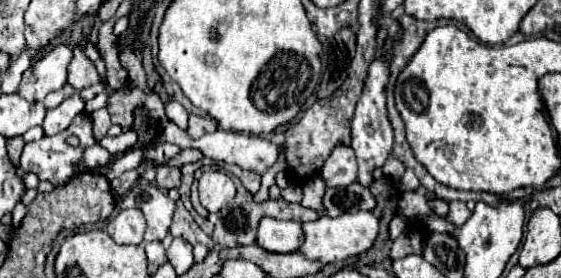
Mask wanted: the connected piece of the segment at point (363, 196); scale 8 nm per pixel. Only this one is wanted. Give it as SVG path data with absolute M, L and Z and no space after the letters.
M345 186L345 188L327 188L325 196L323 196L323 208L325 208L325 216L337 218L345 212L353 212L357 208L359 210L373 210L375 208L375 200L369 192L369 188L365 186Z

